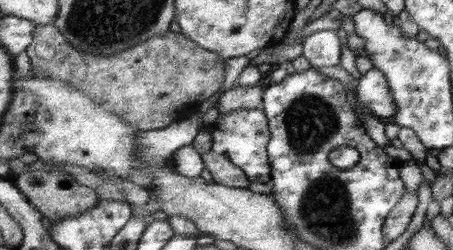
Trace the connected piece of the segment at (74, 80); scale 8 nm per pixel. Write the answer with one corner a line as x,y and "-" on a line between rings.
52,23
37,25
33,32
32,43
27,47
31,61
31,71
42,75
44,79
55,79
71,85
73,89
83,91
93,97
96,105
106,105
108,111
121,117
131,127
140,131
164,129
174,122
189,119
198,110
199,105
210,99
226,82
226,60
208,48
200,47
195,40
188,39
181,32
162,32
146,43
137,45
120,55
92,55
78,51

